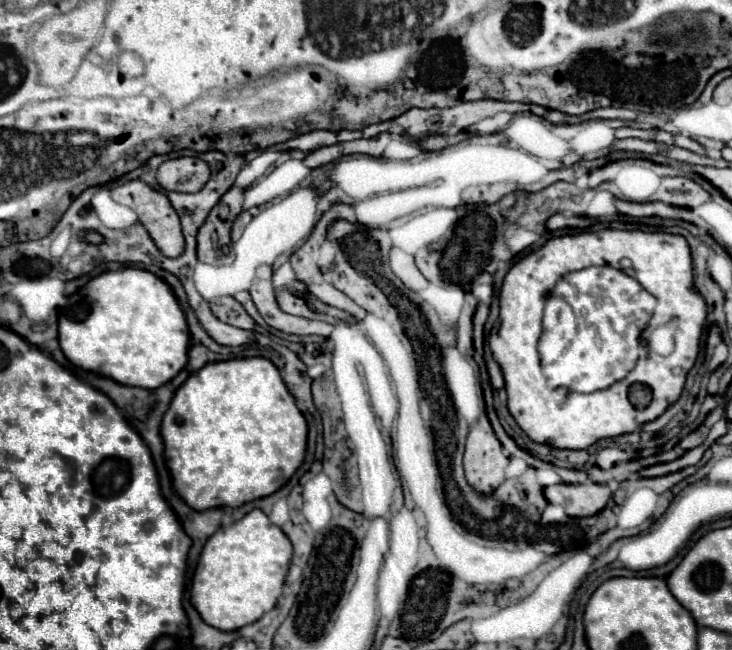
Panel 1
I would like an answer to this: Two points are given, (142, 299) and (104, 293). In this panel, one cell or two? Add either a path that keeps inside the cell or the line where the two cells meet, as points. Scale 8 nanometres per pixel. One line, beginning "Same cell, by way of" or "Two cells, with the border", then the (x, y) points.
Same cell, by way of (123, 292)

